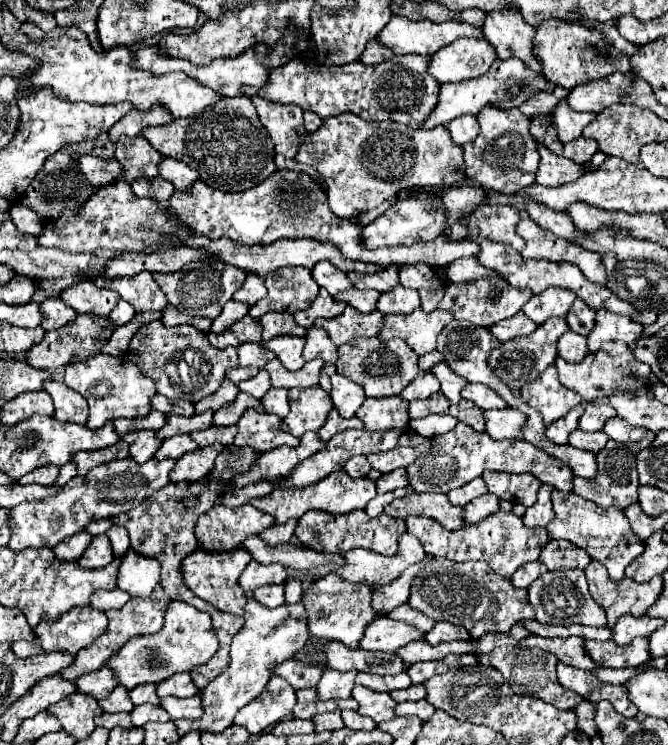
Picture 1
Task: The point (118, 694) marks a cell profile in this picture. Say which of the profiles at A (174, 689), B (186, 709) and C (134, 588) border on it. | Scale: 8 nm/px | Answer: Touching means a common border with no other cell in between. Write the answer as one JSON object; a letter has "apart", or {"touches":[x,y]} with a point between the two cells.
{"A":"apart","B":"apart","C":"apart"}

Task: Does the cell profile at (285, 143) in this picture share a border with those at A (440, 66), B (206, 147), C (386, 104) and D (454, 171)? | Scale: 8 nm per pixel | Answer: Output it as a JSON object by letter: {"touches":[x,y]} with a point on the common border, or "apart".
{"A":"apart","B":{"touches":[263,125]},"C":{"touches":[278,102]},"D":{"touches":[300,145]}}

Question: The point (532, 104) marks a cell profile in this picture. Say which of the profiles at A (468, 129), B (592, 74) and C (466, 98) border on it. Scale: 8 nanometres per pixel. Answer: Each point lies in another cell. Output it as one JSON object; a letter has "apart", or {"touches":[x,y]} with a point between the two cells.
{"A":"apart","B":{"touches":[564,87]},"C":{"touches":[536,93]}}

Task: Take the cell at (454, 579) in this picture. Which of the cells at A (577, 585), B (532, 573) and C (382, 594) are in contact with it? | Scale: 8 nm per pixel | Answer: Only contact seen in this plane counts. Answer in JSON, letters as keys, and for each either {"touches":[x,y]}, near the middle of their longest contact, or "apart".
{"A":{"touches":[530,603]},"B":{"touches":[516,587]},"C":{"touches":[411,582]}}

